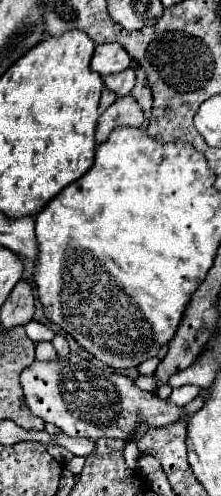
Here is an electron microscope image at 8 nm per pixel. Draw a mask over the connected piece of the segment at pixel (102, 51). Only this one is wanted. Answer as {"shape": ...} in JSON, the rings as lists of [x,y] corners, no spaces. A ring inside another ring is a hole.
{"shape":[[[100,44],[100,46],[96,46],[94,56],[92,56],[92,70],[98,72],[100,76],[118,74],[118,72],[126,70],[130,64],[132,64],[132,60],[120,44]]]}

